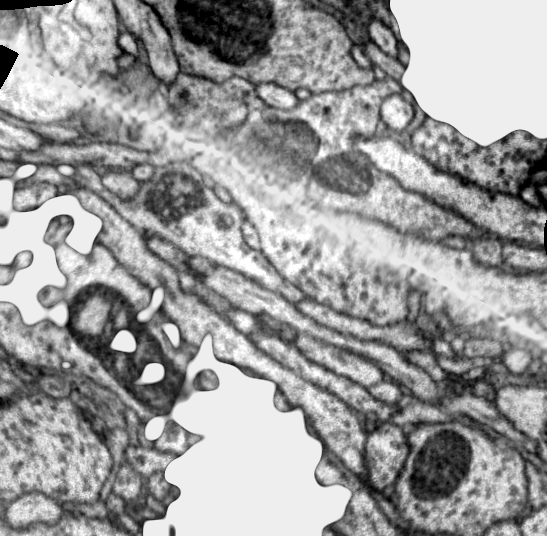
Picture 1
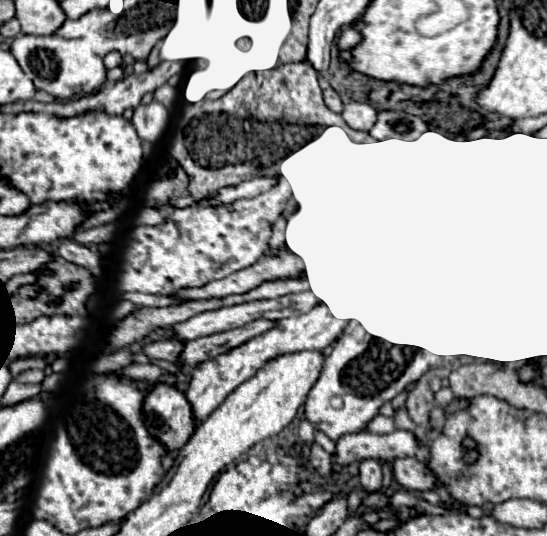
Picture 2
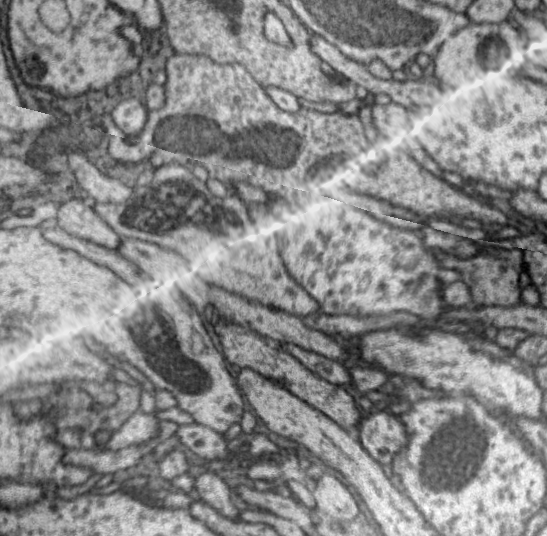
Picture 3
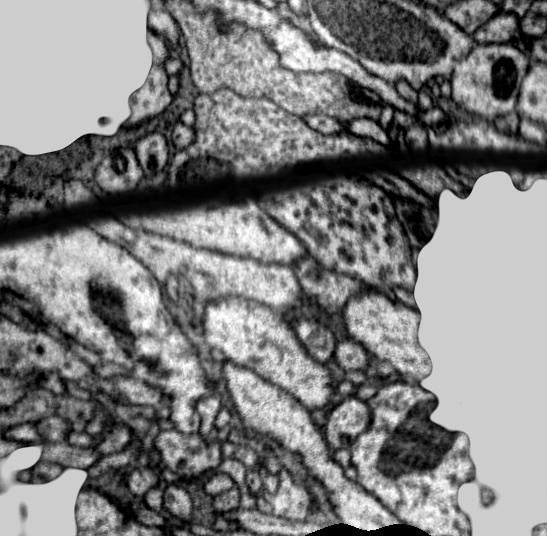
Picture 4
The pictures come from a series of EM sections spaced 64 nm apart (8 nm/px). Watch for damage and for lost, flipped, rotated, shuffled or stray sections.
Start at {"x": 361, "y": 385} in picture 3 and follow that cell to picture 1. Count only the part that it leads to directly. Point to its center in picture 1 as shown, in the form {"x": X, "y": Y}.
{"x": 387, "y": 392}

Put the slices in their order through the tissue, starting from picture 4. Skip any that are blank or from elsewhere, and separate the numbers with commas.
4, 3, 2, 1

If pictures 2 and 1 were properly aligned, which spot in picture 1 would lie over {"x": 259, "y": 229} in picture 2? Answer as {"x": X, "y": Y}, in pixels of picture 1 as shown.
{"x": 272, "y": 241}

